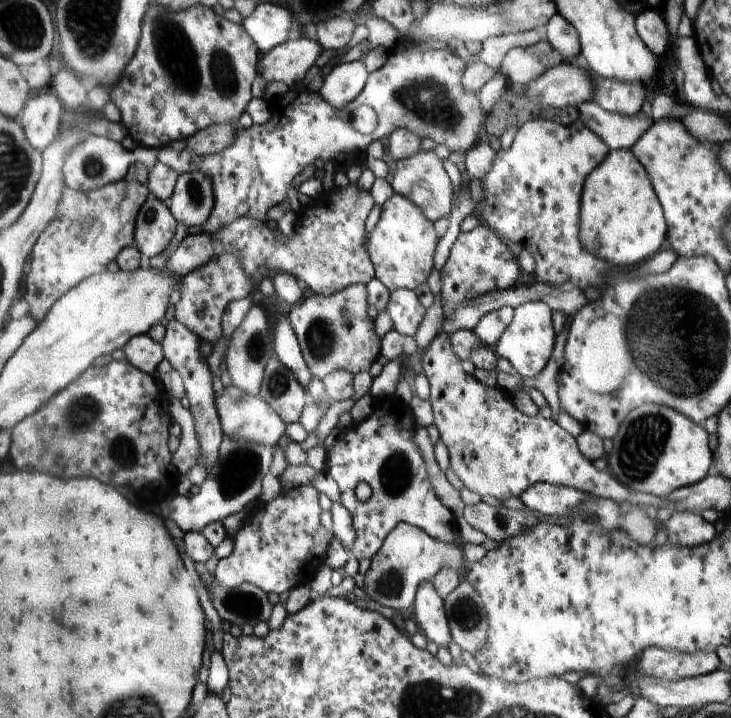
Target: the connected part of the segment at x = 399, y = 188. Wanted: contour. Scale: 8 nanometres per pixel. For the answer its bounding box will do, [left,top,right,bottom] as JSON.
[391,150,457,222]

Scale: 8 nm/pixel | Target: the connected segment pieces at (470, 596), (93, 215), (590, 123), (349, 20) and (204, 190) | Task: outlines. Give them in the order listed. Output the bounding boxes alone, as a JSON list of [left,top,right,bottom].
[[445,580,491,656],[25,164,151,322],[579,102,653,152],[317,16,355,50],[169,170,217,228]]

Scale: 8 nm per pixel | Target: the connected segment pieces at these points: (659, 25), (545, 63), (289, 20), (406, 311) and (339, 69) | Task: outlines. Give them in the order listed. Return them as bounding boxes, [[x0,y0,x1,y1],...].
[[635,8,669,58],[499,40,559,88],[241,4,297,54],[385,290,425,338],[319,60,371,110]]

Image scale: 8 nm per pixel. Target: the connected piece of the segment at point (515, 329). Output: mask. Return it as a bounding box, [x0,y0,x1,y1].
[493,302,557,380]

